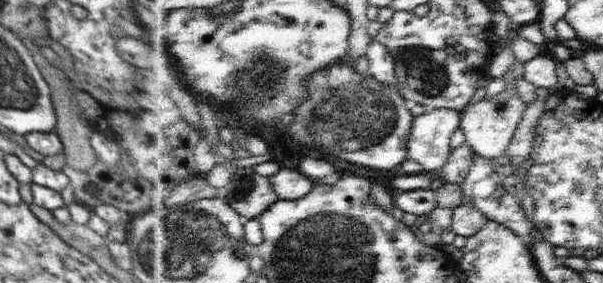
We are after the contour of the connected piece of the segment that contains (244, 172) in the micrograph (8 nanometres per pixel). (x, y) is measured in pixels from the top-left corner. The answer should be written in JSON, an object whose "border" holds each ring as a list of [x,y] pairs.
{"border":[[[253,167],[234,170],[225,194],[244,219],[260,219],[282,199],[272,178],[258,174]]]}

